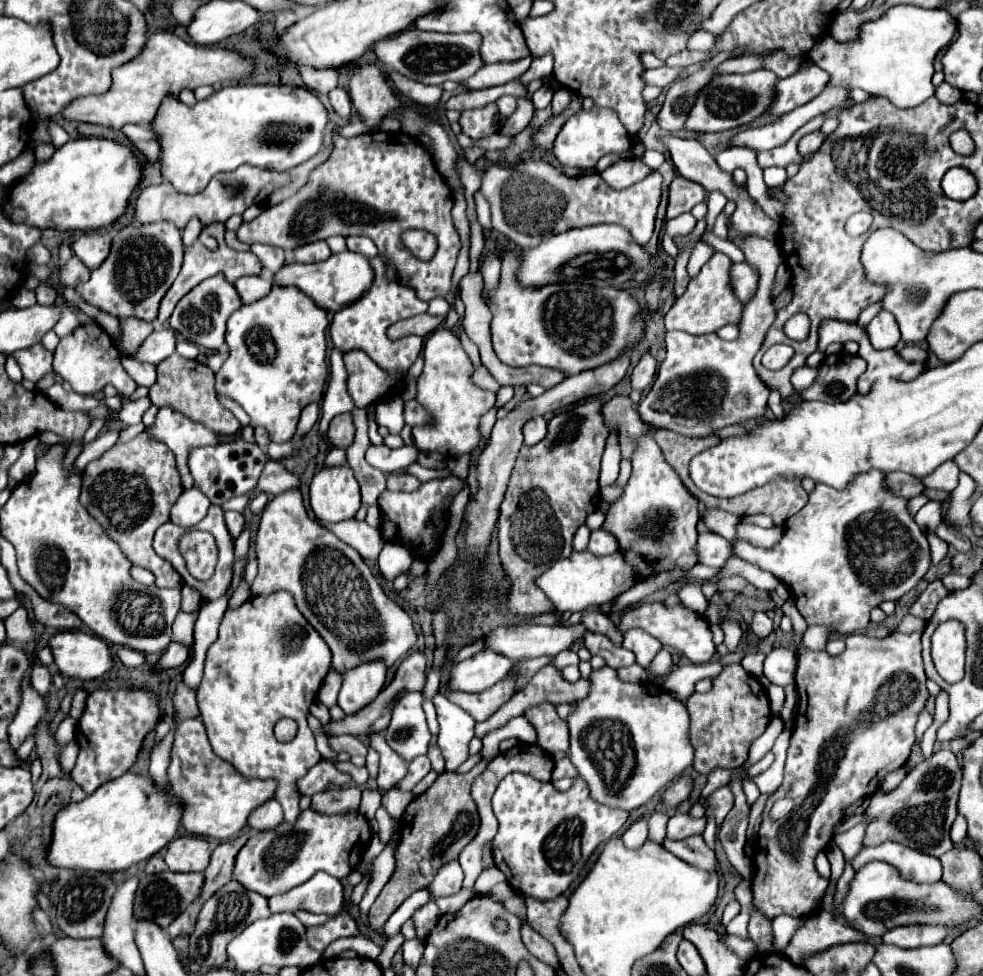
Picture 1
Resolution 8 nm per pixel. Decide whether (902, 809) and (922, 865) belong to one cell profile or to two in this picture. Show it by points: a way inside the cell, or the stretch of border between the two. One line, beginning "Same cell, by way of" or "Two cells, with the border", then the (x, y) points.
Two cells, with the border (864, 846), (878, 846), (878, 844), (883, 844), (887, 841), (899, 842), (915, 849), (915, 851), (920, 851), (940, 859)

